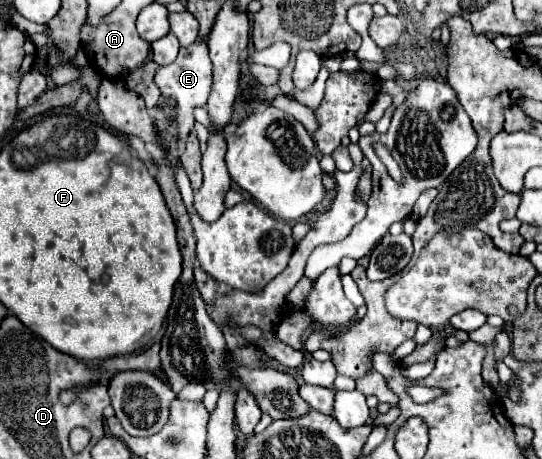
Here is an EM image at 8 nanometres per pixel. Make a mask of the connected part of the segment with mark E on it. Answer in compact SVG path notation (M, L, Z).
M195 42L187 48L183 48L177 56L177 60L169 66L161 66L155 74L155 82L161 88L163 100L167 98L175 98L177 100L177 110L175 110L175 124L177 124L177 134L179 134L179 152L185 146L185 138L189 136L191 128L193 128L193 108L195 106L205 106L209 92L211 92L211 84L213 84L213 64L209 60L209 52L207 52L207 44L203 42Z

